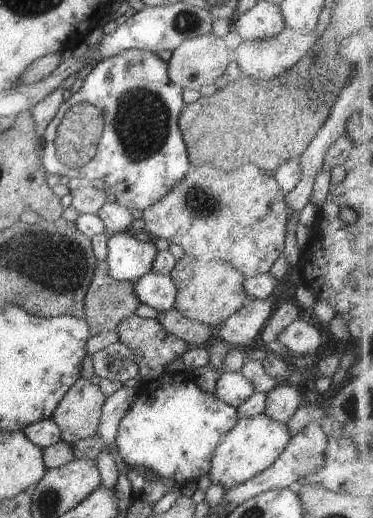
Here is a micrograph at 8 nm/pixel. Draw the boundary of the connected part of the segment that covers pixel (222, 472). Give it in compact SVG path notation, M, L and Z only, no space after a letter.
M264 413L252 418L238 419L214 448L213 456L210 458L210 470L207 473L210 484L219 485L225 491L250 480L266 470L278 458L289 437L286 424L270 420Z

